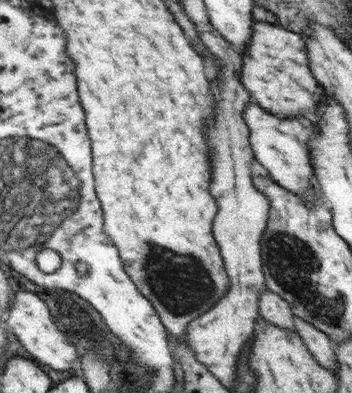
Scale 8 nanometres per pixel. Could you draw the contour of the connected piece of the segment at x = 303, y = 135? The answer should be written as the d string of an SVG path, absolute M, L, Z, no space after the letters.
M247 103L243 118L250 130L249 143L254 152L258 169L268 174L277 184L302 196L310 207L317 196L315 176L311 164L308 144L315 138L316 132L311 129L313 123L307 119L295 117L278 117L261 108L257 103Z

